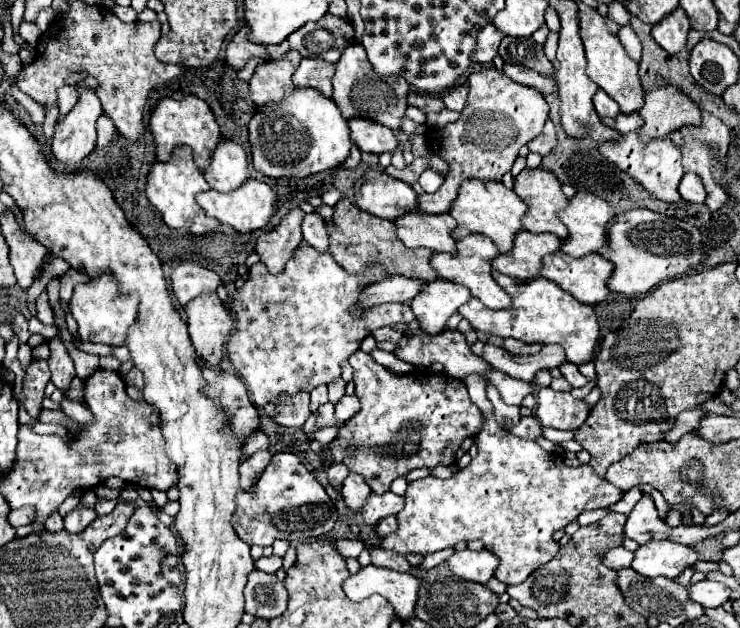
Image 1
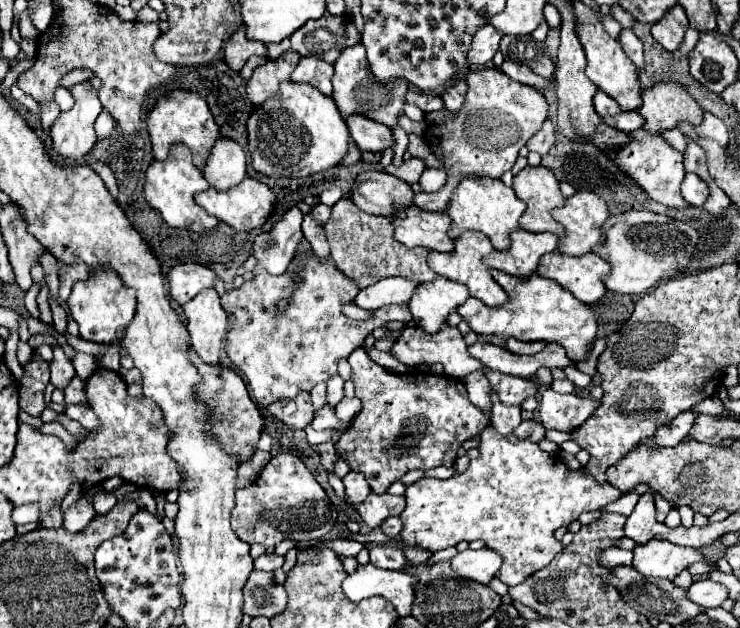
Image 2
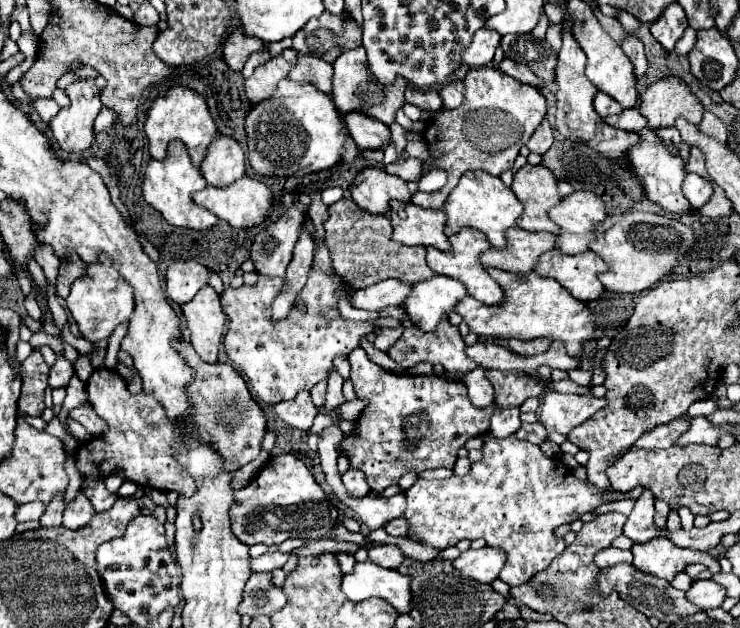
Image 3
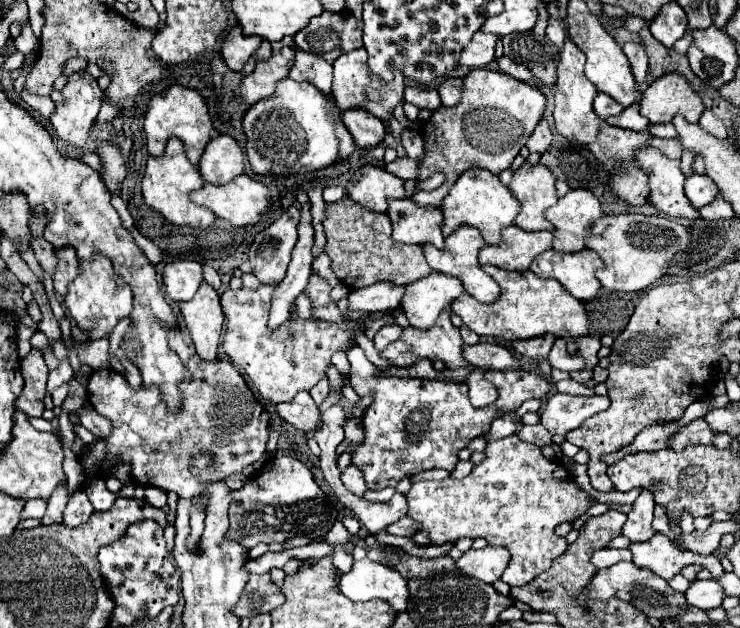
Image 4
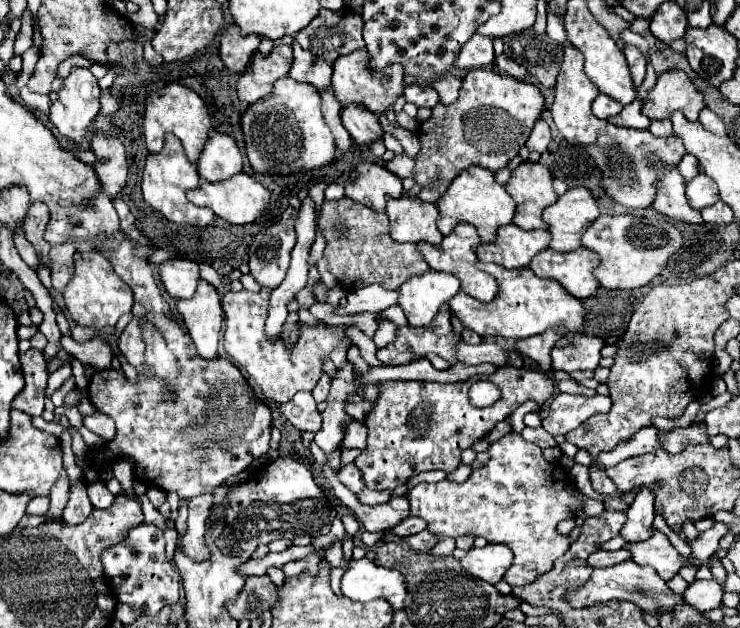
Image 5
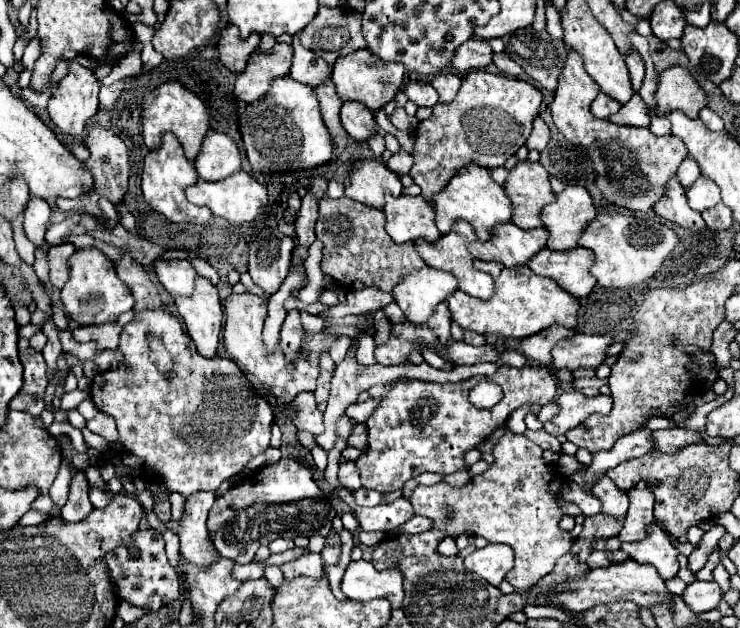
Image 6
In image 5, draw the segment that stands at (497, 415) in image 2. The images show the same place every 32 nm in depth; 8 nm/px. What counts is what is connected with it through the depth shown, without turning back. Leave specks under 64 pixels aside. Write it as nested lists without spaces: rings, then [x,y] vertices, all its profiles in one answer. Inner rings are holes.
[[[506,416],[504,420],[496,422],[496,426],[492,428],[492,432],[486,436],[486,440],[488,440],[488,442],[496,442],[496,440],[500,440],[502,436],[506,436],[506,434],[510,434],[510,432],[512,432],[512,424],[510,424],[510,416]]]

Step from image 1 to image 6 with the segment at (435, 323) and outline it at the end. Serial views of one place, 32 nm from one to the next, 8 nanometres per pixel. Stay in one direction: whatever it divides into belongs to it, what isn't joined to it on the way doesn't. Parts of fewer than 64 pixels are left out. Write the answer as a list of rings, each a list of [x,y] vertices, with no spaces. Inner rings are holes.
[[[428,266],[424,268],[424,272],[414,272],[412,276],[406,276],[392,292],[408,322],[418,326],[426,324],[436,306],[456,290],[458,280],[450,272],[440,272]]]

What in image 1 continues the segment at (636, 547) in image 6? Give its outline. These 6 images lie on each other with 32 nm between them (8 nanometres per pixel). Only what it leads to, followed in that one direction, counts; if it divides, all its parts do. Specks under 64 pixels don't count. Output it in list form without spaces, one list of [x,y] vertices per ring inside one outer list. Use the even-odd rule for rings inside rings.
[[[650,540],[634,552],[632,568],[646,578],[678,578],[684,568],[694,566],[696,552],[670,540]]]

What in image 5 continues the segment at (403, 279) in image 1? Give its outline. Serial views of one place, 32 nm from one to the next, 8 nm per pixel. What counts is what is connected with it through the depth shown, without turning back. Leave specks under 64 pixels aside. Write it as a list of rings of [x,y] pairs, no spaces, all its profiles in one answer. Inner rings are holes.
[[[372,284],[366,288],[358,288],[358,290],[350,290],[346,300],[348,304],[344,308],[338,308],[340,314],[362,314],[362,312],[372,312],[372,314],[380,314],[390,306],[398,304],[398,290],[390,290],[384,288],[380,284]]]

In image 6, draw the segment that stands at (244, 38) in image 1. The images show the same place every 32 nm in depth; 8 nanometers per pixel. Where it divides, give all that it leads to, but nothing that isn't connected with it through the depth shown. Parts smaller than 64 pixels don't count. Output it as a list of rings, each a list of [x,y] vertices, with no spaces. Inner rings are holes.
[[[230,24],[228,28],[224,28],[220,32],[220,44],[218,44],[218,54],[220,54],[220,62],[230,70],[240,74],[246,64],[250,54],[258,48],[260,44],[260,36],[252,34],[246,40],[240,38],[238,28],[234,24]]]

